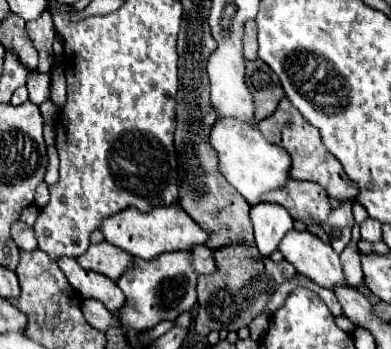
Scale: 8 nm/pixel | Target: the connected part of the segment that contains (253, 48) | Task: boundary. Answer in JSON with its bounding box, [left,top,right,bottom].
[244,21,258,59]

